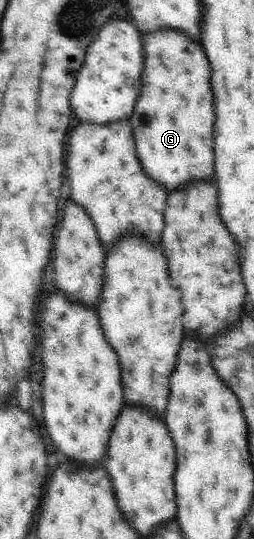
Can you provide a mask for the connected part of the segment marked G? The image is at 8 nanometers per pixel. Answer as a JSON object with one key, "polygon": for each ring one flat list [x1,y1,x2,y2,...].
{"polygon":[[157,30,141,34,145,48,145,70,141,94,129,122,143,170,163,184,177,190,191,180,213,178,213,90,211,68,205,50,181,30]]}

